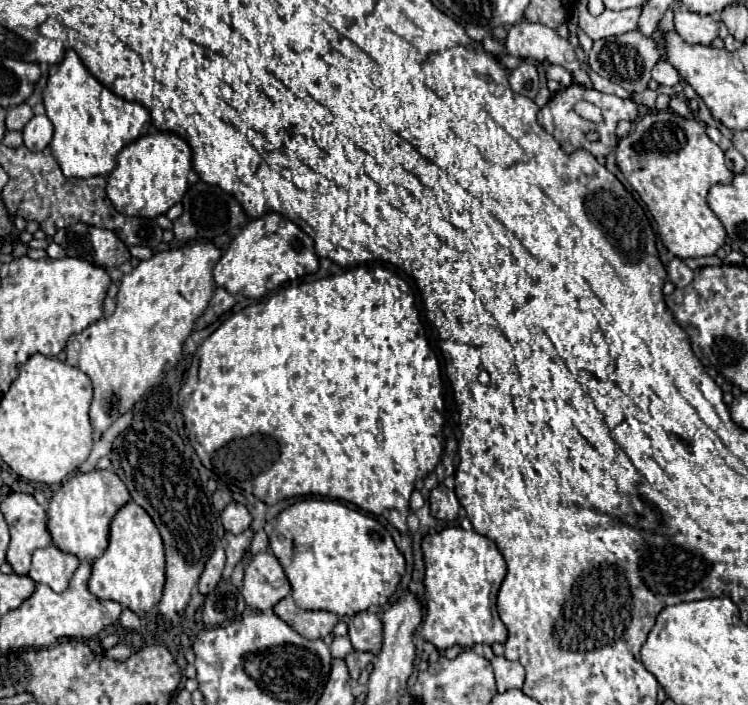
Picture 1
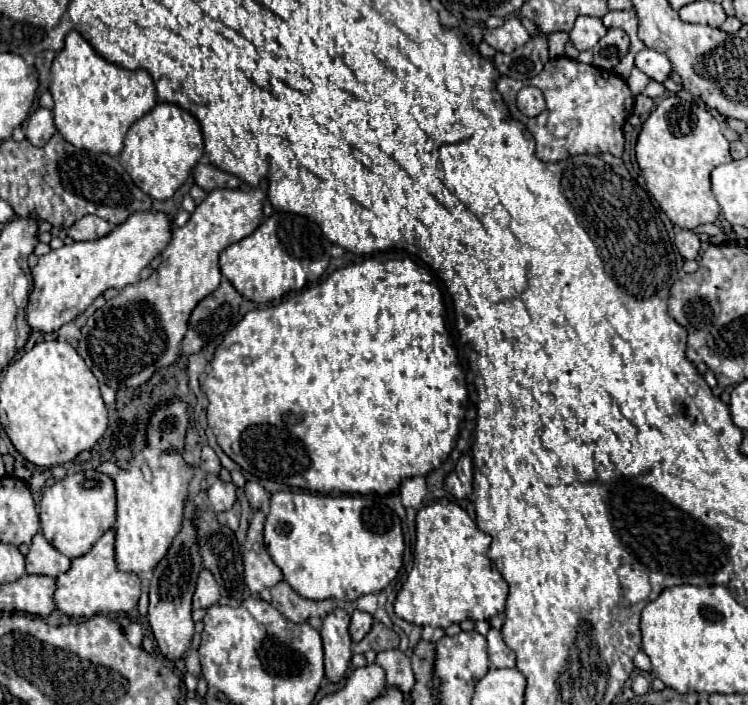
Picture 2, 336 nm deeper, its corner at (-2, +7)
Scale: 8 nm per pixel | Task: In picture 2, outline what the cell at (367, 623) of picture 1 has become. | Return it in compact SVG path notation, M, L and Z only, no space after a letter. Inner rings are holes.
M353 611L351 615L351 625L349 625L349 633L351 633L351 639L353 643L359 643L371 629L373 625L373 617L369 613L363 613L363 611Z

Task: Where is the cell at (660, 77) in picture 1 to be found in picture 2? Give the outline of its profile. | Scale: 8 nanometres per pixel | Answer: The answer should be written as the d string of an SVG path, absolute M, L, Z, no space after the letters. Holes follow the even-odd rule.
M643 49L637 57L635 57L635 65L645 73L645 75L649 75L651 79L655 79L655 81L665 81L667 77L669 77L669 73L671 73L671 63L669 63L669 59L663 55L663 53L659 53L659 51L653 51L653 49Z

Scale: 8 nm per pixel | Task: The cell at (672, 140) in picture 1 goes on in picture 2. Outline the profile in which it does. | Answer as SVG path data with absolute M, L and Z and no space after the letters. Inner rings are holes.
M669 95L661 99L641 127L635 151L637 151L637 163L647 181L649 193L655 197L655 201L667 213L673 225L681 229L695 229L697 225L713 223L719 217L721 207L711 191L709 175L717 165L729 163L731 155L729 155L729 141L723 137L719 121L705 107L699 107L697 103L685 101L677 95Z

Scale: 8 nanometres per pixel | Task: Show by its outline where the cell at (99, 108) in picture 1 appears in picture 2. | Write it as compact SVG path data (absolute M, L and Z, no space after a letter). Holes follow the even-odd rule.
M77 31L67 35L63 51L53 61L49 91L55 101L55 127L63 139L75 147L107 155L119 155L127 129L157 105L155 83L145 69L129 71L109 63Z

